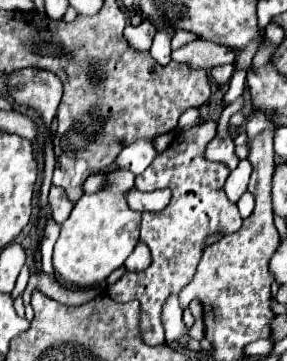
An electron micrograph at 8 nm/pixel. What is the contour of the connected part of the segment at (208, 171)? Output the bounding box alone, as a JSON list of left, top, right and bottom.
[108,120,242,344]

